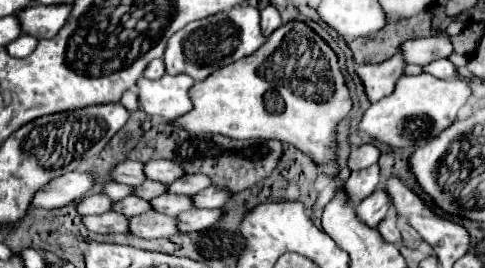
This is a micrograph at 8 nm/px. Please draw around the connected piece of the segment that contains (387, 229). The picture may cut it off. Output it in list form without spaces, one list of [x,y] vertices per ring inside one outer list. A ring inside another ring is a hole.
[[[388,215],[388,217],[378,225],[378,231],[380,231],[382,239],[388,241],[388,243],[400,243],[400,231],[396,229],[396,219],[398,219],[398,215]]]

